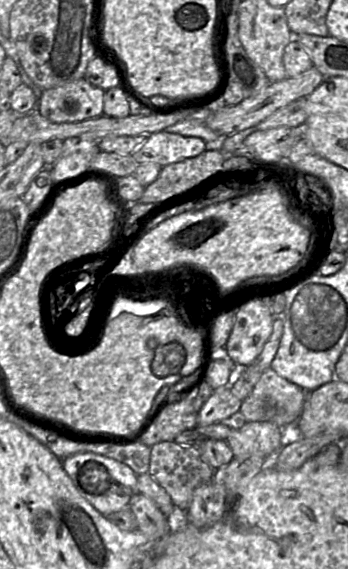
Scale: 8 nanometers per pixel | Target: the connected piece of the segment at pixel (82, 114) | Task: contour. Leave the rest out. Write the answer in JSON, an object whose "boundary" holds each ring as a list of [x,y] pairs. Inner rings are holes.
{"boundary":[[[85,78],[42,90],[38,111],[55,123],[78,122],[102,116],[104,93]]]}

